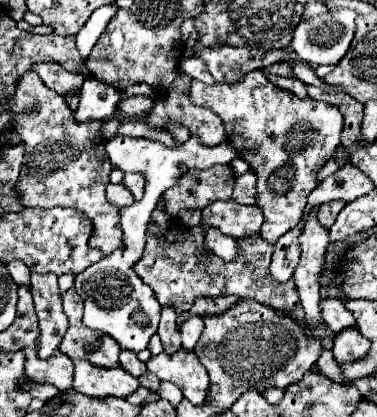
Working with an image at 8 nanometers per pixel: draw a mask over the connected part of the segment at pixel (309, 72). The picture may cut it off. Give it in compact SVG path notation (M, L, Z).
M289 60L291 64L293 64L293 68L295 68L295 76L301 80L301 82L305 82L305 84L313 85L318 87L326 92L329 92L330 89L335 89L338 92L344 90L341 86L331 86L325 83L321 78L315 76L315 72L313 72L313 68L307 68L305 64L299 64L299 62L293 62L293 60Z

